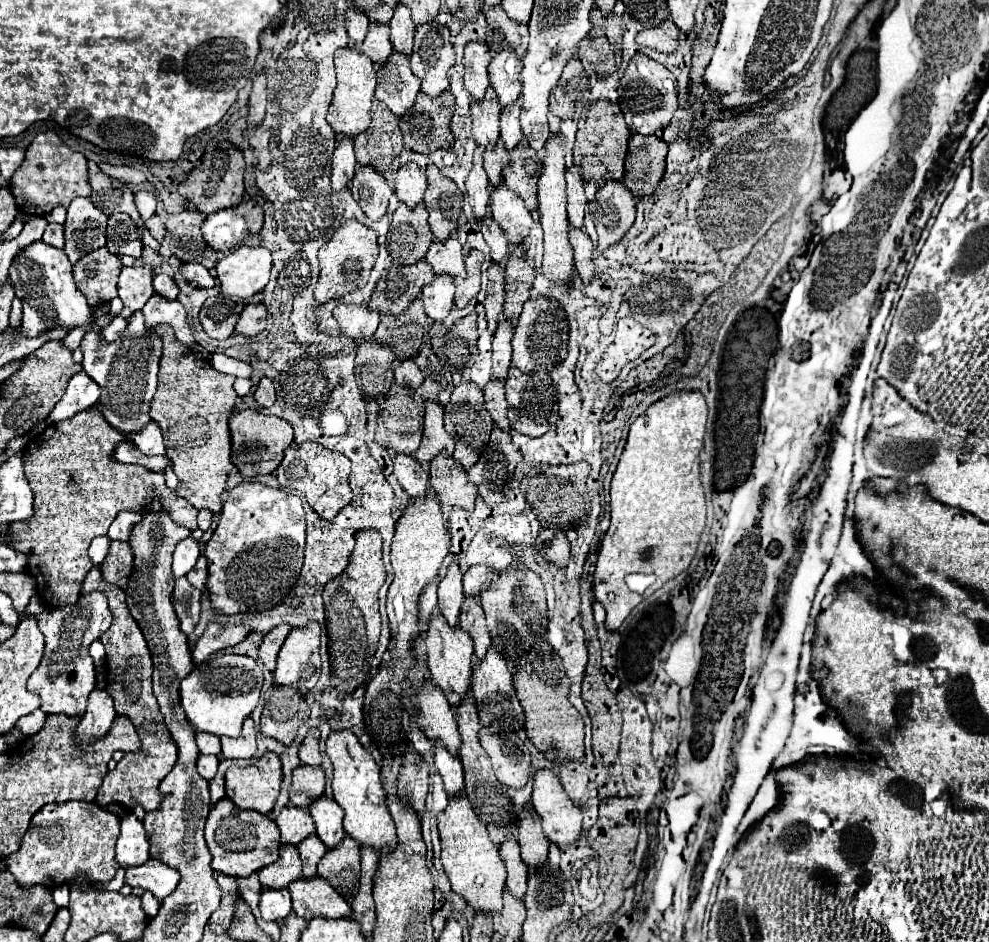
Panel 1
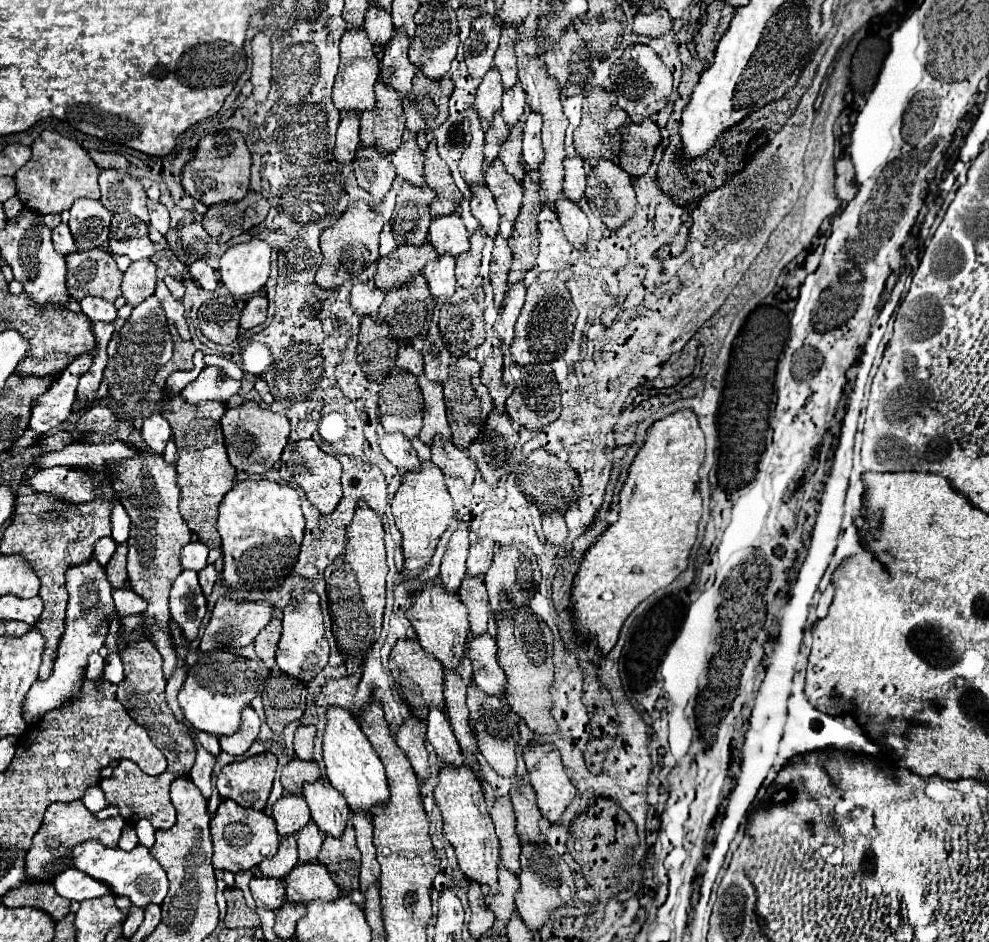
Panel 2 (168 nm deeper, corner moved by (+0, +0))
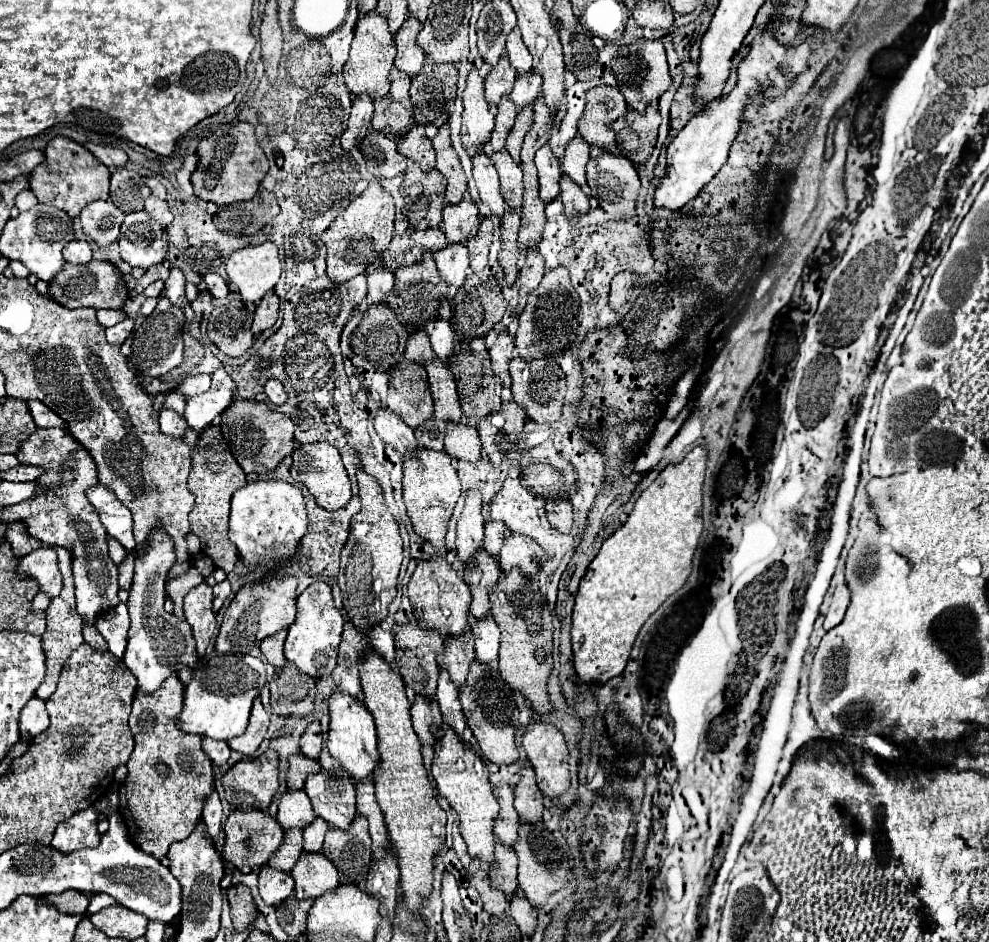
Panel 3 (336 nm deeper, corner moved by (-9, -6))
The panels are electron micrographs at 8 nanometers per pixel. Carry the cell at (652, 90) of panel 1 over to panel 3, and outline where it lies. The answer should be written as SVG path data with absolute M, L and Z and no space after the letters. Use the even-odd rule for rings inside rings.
M640 39L634 41L632 45L624 45L618 47L618 55L616 55L616 67L622 67L622 83L620 83L620 71L612 67L614 77L618 81L618 89L622 91L622 95L626 97L626 103L630 103L630 109L638 111L638 113L646 113L646 107L652 101L658 101L662 97L662 93L666 89L672 87L672 75L666 63L666 53L664 53L664 45L658 39Z

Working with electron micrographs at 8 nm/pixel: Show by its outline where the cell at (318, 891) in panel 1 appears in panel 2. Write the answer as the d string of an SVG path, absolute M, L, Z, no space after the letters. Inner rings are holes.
M299 863L285 875L287 899L291 903L311 903L311 901L335 901L341 897L339 887L333 883L327 867L321 863Z

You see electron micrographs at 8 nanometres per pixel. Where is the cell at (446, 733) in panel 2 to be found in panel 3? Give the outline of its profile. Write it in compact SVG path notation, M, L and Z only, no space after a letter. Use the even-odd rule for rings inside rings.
M440 671L440 679L438 679L438 693L436 693L440 711L442 711L442 719L444 723L458 735L462 737L464 729L466 729L466 717L462 713L460 707L460 699L458 699L458 691L450 681L450 675L446 671Z

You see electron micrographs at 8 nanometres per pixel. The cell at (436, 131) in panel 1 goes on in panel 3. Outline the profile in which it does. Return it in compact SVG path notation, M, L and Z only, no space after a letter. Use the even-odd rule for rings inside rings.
M424 63L422 73L412 79L410 101L418 125L440 127L450 119L456 97L458 71L454 65Z

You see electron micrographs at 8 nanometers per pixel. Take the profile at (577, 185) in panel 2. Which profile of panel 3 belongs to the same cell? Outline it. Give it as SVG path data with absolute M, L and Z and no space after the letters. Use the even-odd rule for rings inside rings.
M576 137L566 145L564 157L562 157L562 171L576 183L586 183L586 165L590 161L590 145L582 141L582 137Z

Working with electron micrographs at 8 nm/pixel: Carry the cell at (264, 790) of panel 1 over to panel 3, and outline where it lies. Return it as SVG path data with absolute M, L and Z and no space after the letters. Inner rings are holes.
M268 749L258 759L244 759L236 763L222 777L226 801L238 811L266 811L276 795L278 781L278 753Z

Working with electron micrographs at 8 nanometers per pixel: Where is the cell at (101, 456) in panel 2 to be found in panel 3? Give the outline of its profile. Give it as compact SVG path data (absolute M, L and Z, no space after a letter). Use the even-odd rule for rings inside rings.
M18 465L14 469L8 469L2 473L4 481L34 481L44 473L42 467L38 465Z

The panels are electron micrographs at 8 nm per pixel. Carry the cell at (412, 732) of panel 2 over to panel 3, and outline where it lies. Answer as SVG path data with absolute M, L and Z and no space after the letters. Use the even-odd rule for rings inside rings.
M416 697L412 703L412 709L410 709L410 715L412 715L414 731L420 737L420 743L432 747L436 743L432 729L438 729L442 725L442 715L440 715L438 703L424 699L424 697Z

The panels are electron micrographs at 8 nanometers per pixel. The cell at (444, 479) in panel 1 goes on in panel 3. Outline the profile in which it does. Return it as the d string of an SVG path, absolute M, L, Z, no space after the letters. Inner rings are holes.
M448 425L446 437L444 437L444 451L458 459L458 461L468 461L470 465L476 465L480 461L480 439L476 427L468 425Z

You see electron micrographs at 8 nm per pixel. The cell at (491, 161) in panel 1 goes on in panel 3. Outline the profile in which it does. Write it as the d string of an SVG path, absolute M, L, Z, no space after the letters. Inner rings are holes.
M506 97L506 101L500 101L498 103L498 115L496 115L496 127L492 131L492 139L490 139L490 145L492 145L492 151L500 151L506 143L506 137L508 133L512 131L514 127L514 121L516 121L516 115L518 111L514 109L514 103Z

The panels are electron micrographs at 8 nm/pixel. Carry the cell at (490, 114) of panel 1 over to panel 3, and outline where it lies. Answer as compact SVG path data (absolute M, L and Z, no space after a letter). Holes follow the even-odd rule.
M500 57L498 65L488 73L488 77L484 81L488 105L498 105L498 101L502 97L508 97L514 81L516 81L516 69L510 67L506 57Z

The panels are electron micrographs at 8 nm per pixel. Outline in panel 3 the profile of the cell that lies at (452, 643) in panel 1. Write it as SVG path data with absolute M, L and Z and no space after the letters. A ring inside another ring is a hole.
M438 557L436 561L420 561L410 583L408 597L422 629L438 631L444 637L460 637L468 627L468 611L470 611L470 589L462 577L446 563L446 559Z

